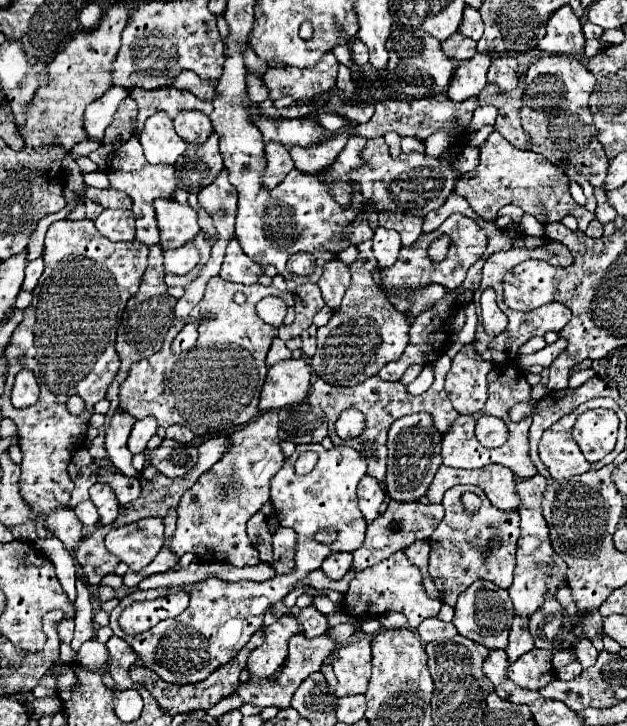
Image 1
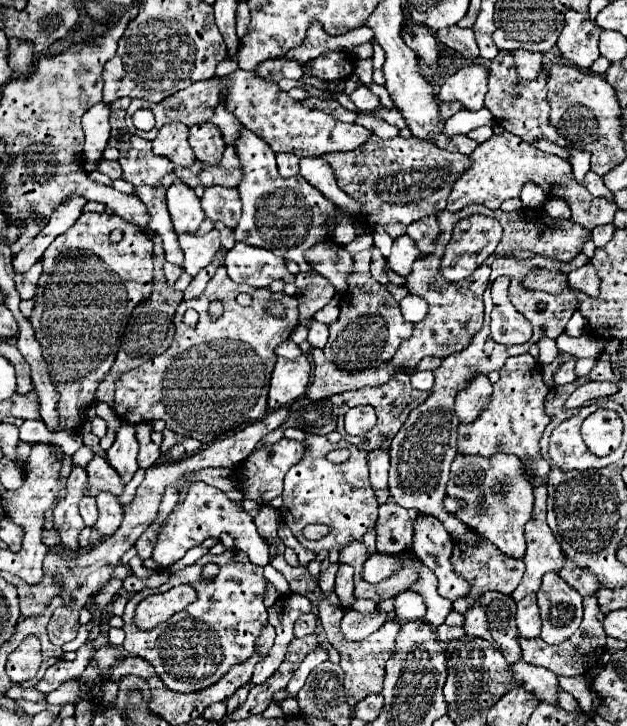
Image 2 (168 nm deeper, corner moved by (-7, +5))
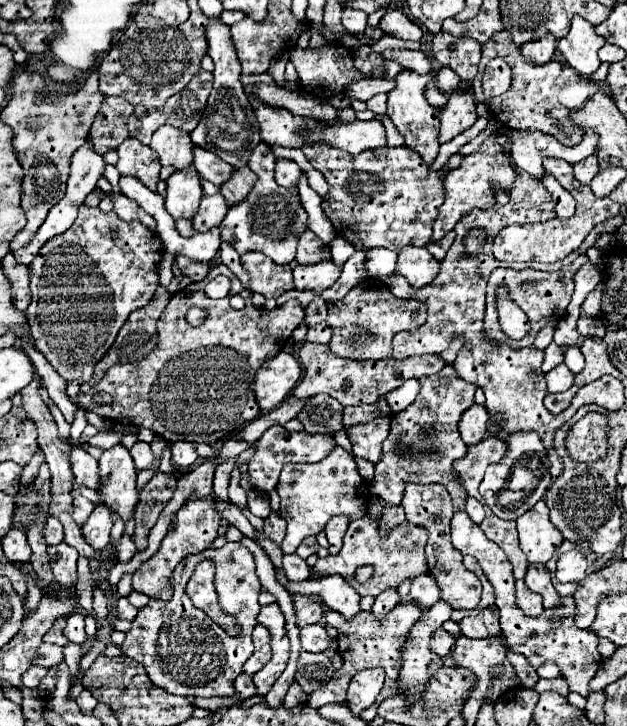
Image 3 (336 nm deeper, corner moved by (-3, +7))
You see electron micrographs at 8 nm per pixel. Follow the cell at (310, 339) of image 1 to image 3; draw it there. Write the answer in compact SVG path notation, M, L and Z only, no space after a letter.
M325 324L311 326L309 332L307 332L307 340L309 342L319 342L319 344L329 344L329 340L331 340L331 328L327 328Z

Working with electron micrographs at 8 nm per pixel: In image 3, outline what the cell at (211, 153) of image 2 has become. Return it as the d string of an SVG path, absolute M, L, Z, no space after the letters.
M201 146L193 148L193 164L195 164L197 172L201 174L201 178L213 182L215 186L223 184L223 180L227 180L227 176L231 176L231 172L233 172L231 164L219 160L219 156L215 156L213 152L209 152Z

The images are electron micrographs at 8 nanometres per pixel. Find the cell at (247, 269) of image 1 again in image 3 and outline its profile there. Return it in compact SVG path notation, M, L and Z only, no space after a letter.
M245 252L241 256L241 266L249 274L251 292L261 292L265 298L277 298L293 288L291 268L267 260L263 252Z

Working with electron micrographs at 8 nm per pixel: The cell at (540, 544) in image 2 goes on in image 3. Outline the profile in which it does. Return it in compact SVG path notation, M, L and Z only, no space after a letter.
M539 500L531 510L517 518L517 530L521 550L529 564L547 564L563 542L561 532L549 520L545 500Z

